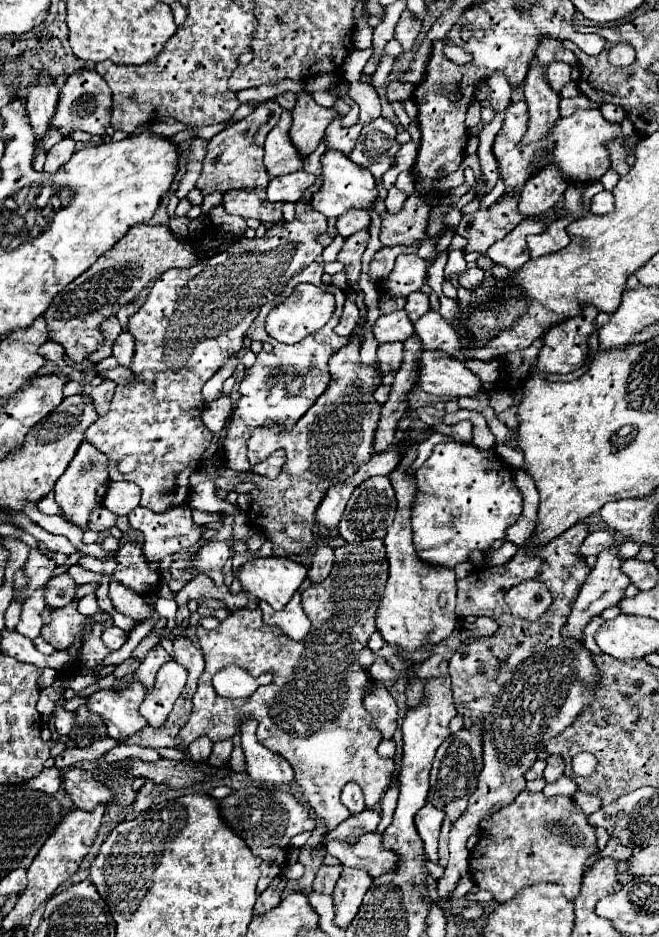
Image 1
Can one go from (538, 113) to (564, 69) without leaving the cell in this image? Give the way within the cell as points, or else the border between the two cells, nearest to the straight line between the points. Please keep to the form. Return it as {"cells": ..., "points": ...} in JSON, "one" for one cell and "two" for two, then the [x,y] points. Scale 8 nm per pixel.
{"cells":"two","points":[[544,70],[547,82],[549,83],[549,86],[551,86],[552,91],[559,93]]}

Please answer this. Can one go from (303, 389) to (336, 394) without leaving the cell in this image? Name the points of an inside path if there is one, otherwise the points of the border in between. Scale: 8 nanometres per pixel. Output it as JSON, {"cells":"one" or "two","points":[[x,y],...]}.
{"cells":"two","points":[[307,410],[315,404],[319,396],[323,395],[323,392],[326,392],[331,381],[331,374]]}

